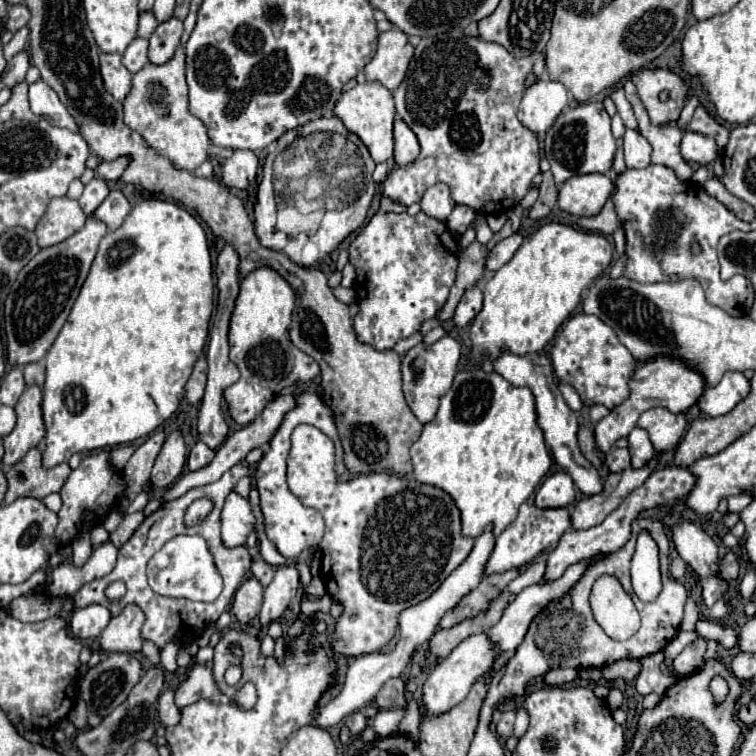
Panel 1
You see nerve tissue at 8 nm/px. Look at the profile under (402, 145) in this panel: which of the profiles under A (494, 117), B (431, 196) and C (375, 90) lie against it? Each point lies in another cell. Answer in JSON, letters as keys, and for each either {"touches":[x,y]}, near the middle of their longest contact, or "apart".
{"A":{"touches":[415,136]},"B":"apart","C":{"touches":[393,137]}}

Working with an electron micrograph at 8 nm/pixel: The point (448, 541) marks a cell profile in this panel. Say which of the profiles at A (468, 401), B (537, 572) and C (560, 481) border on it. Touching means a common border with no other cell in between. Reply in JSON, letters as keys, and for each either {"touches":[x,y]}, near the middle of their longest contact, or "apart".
{"A":{"touches":[453,502]},"B":"apart","C":"apart"}

